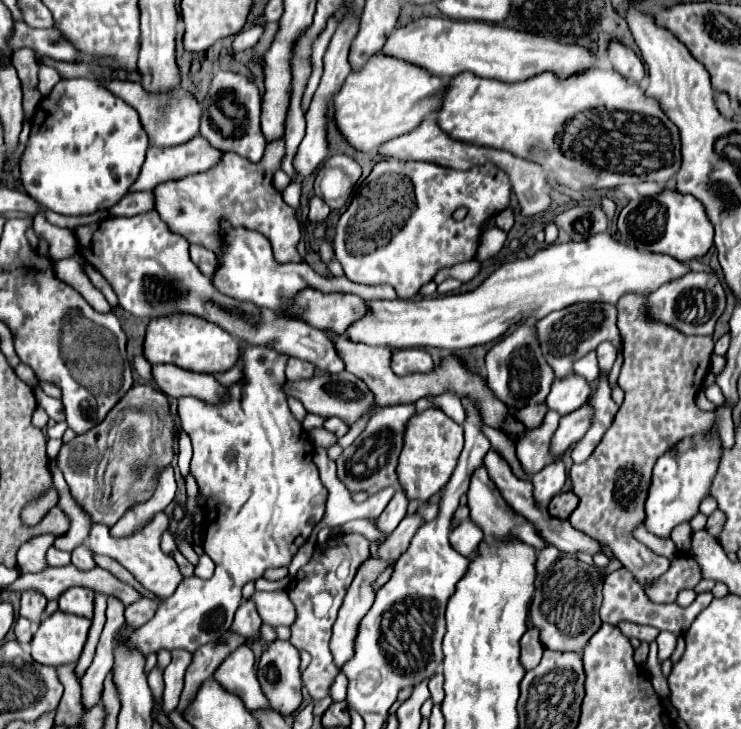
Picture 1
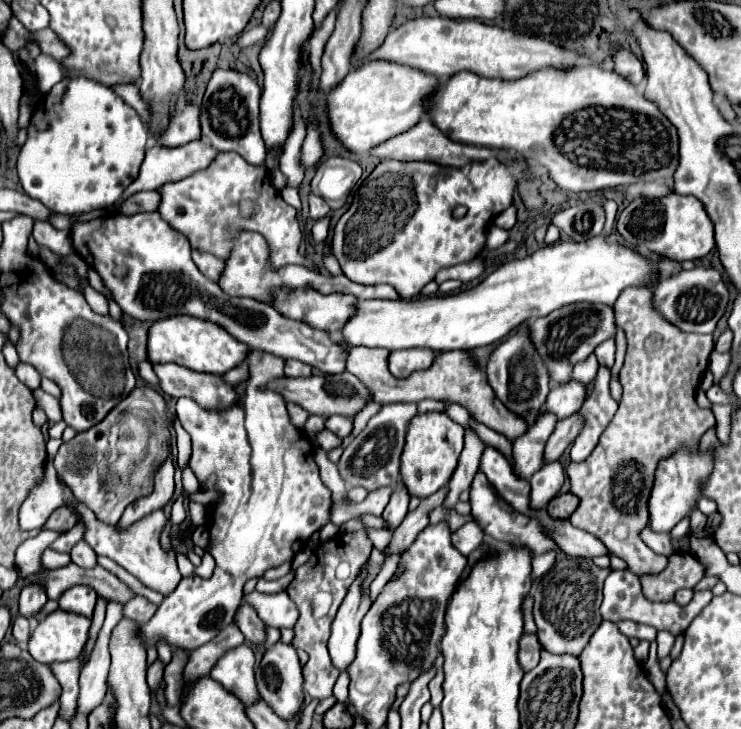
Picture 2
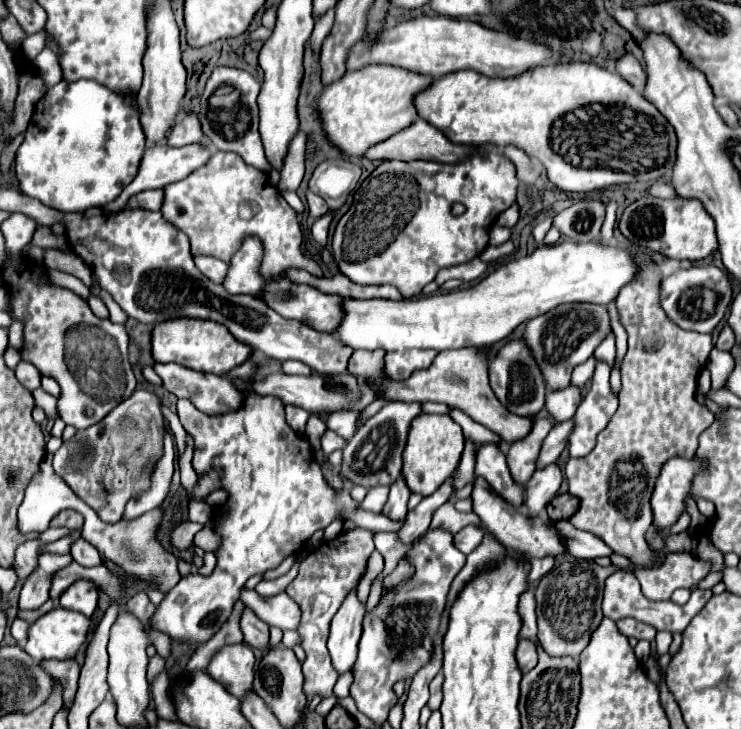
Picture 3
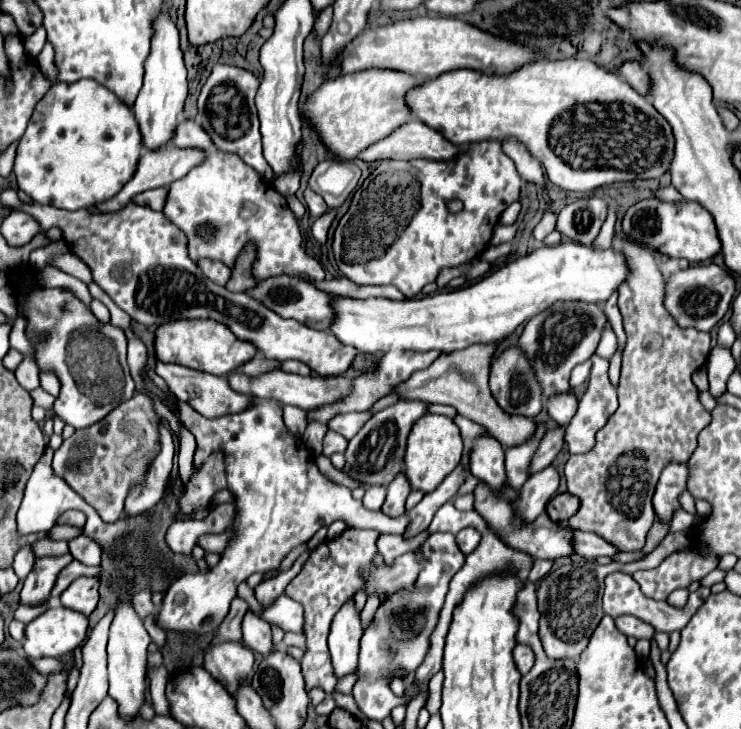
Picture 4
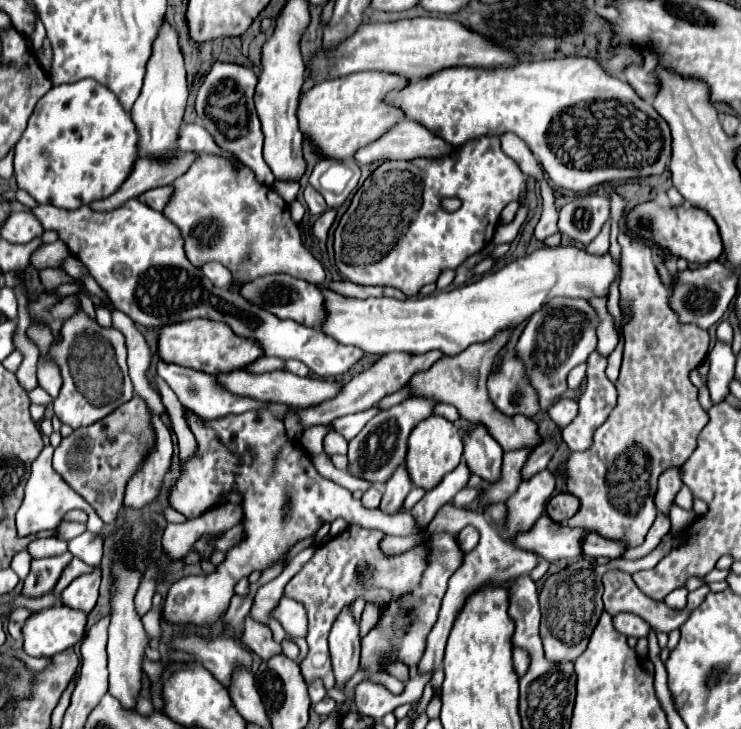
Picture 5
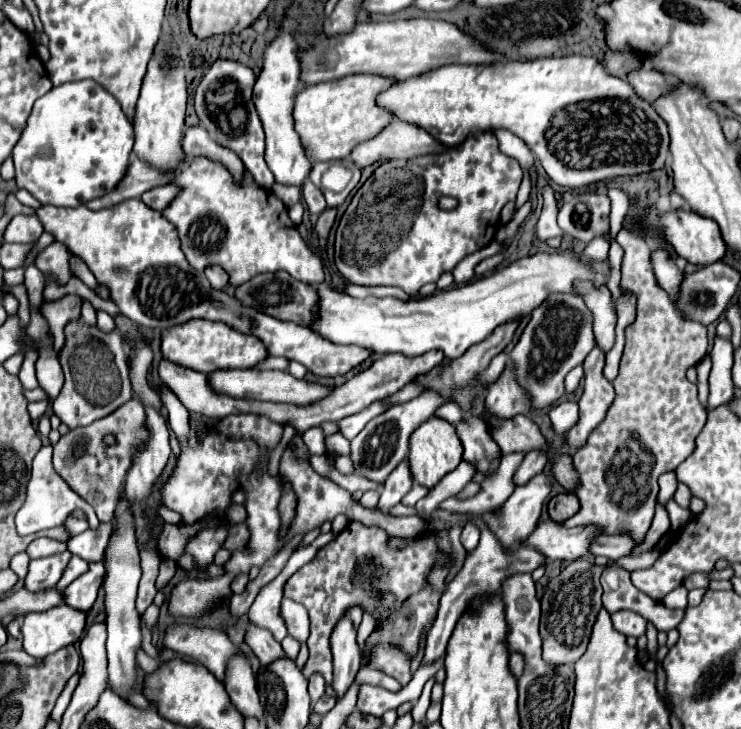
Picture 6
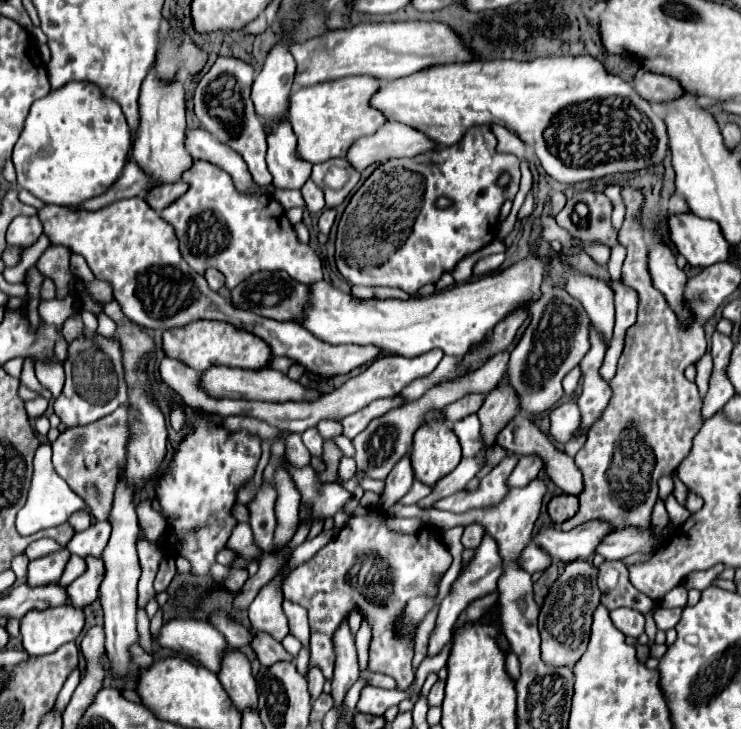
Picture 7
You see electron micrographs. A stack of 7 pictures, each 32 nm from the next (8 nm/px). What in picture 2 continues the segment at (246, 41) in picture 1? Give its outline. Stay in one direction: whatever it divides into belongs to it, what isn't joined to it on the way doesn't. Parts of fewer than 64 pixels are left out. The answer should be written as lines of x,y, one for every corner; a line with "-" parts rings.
259,25
250,30
245,30
239,34
238,46
244,49
260,41
265,41
269,35
269,30
262,25

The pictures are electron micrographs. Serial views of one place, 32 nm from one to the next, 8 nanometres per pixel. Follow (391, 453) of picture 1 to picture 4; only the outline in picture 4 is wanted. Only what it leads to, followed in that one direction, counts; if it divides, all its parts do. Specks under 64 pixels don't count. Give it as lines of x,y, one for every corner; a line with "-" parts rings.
400,400
398,404
376,412
368,420
368,424
364,424
364,428
350,440
346,448
346,472
368,486
372,484
386,486
388,480
392,480
392,476
396,476
396,472
402,470
408,432
412,430
414,422
418,422
426,414
428,414
428,402
422,400

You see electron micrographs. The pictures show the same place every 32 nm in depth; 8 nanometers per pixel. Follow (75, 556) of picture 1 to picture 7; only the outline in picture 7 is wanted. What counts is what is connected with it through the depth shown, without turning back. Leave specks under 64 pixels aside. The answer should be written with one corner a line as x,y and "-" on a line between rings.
96,522
92,524
90,528
82,530
82,532
76,532
74,538
68,542
68,550
72,554
78,554
78,556
100,556
100,552
104,550
104,544
108,542
108,536
110,536
110,524
108,522

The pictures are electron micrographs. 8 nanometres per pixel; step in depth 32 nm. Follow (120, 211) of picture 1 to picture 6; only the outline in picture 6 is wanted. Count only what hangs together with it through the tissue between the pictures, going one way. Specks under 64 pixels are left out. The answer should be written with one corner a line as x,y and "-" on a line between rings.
170,182
170,184
164,184
164,186
156,186
156,188
152,188
152,190
148,190
148,192
144,192
142,194
142,200
144,200
144,204
148,204
152,210
164,210
178,194
180,194
180,186
178,184
174,184
174,182

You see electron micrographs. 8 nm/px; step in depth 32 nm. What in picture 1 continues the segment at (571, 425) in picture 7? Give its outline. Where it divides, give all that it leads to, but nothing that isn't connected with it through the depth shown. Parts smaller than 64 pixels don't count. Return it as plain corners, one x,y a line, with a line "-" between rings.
572,374
568,380
560,380
552,384
552,390
546,398
546,406
548,410
554,410
560,416
566,416
576,408
584,406
588,396
590,396
590,384

